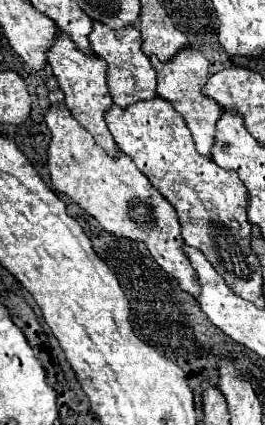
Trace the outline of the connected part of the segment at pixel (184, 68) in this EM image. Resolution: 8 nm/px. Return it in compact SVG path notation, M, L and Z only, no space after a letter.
M183 46L171 62L159 62L153 56L149 60L151 60L153 68L157 70L157 94L161 98L167 98L173 104L173 108L183 116L187 128L193 134L197 150L203 156L211 156L215 122L221 116L221 106L201 92L201 88L205 86L205 82L209 78L209 60L191 46Z

